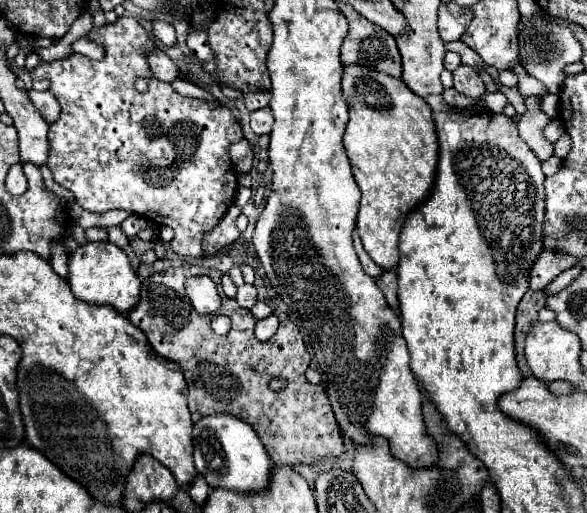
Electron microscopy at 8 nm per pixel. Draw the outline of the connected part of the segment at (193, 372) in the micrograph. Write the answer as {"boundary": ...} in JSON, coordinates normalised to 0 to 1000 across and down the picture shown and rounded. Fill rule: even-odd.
{"boundary":[[[296,520],[296,524],[283,524],[276,532],[262,532],[242,552],[239,591],[232,595],[232,602],[225,602],[218,610],[218,622],[249,649],[256,676],[273,696],[296,704],[313,723],[313,739],[320,747],[324,801],[337,801],[344,809],[388,805],[395,813],[419,821],[422,828],[429,828],[436,848],[446,856],[467,906],[491,906],[491,910],[514,906],[514,903],[535,906],[555,891],[579,891],[586,883],[586,864],[583,864],[583,848],[579,848],[576,825],[569,817],[566,793],[559,786],[555,762],[549,750],[532,750],[518,735],[518,723],[528,712],[528,692],[518,676],[511,641],[497,626],[480,626],[463,661],[440,665],[433,653],[436,618],[426,610],[426,602],[409,598],[402,591],[402,583],[392,583],[382,575],[382,567],[375,559],[375,540],[378,540],[378,532],[371,524],[354,524],[354,520]],[[327,536],[354,536],[371,556],[375,579],[378,579],[378,598],[368,606],[368,614],[388,614],[395,626],[395,641],[385,653],[368,653],[361,645],[358,626],[365,618],[358,618],[358,614],[341,618],[327,602],[327,591],[320,587],[320,575],[313,567],[313,548],[317,548],[317,540],[327,540]],[[470,735],[487,743],[487,754],[477,762],[460,758],[460,743]]]}

